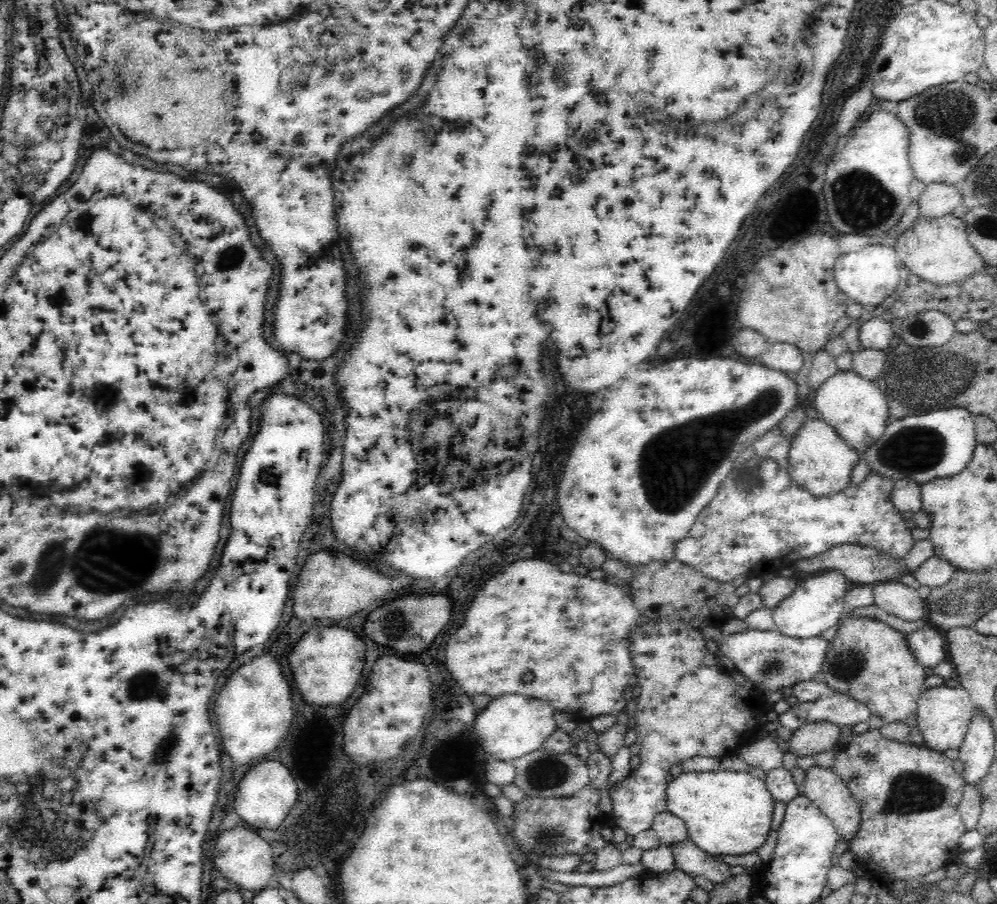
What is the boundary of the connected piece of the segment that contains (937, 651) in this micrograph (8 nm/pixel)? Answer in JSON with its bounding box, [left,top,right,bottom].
[903,626,946,668]

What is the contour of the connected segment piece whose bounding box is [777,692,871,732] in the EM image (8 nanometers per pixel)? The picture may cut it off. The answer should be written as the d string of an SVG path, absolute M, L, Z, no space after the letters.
M839 692L832 696L822 696L813 702L799 702L786 712L778 714L777 722L789 728L791 732L812 722L832 722L838 727L854 726L858 722L867 722L871 717L870 709L862 702Z

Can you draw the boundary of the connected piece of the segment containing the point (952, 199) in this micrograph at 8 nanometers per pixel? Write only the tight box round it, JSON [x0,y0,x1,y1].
[918,183,962,220]

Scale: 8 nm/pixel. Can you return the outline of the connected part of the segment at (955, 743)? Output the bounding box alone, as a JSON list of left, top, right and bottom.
[916,685,973,753]

